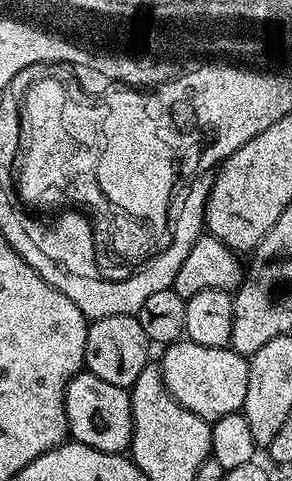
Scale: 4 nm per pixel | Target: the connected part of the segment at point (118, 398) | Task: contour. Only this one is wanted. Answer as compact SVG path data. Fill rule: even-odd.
M80 371L68 382L66 387L66 417L70 427L69 435L84 446L92 446L92 450L125 453L132 438L132 402L129 391L120 386L112 386L112 382L104 382L104 378L96 378L96 374Z

